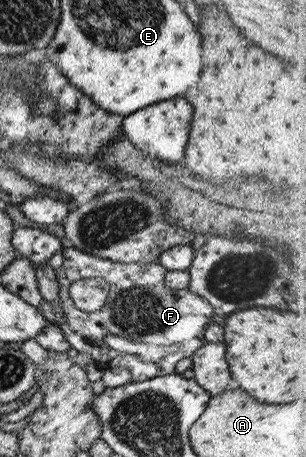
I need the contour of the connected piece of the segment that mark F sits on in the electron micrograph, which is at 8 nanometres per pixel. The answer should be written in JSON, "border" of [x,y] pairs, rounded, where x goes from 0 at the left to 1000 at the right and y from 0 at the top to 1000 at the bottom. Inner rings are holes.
{"border":[[[242,540],[203,545],[203,556],[203,578],[190,591],[180,593],[180,606],[186,608],[186,659],[206,687],[206,707],[190,716],[203,724],[225,757],[242,761],[255,772],[294,775],[301,788],[320,794],[320,805],[337,810],[415,805],[428,823],[425,834],[464,834],[510,823],[542,823],[569,814],[569,796],[588,788],[588,783],[621,781],[650,757],[670,751],[663,726],[667,718],[690,707],[686,696],[693,696],[696,674],[676,656],[641,648],[641,643],[621,639],[614,632],[552,632],[549,624],[536,617],[542,591],[516,575],[399,578],[271,554],[265,547]],[[291,606],[340,611],[353,619],[346,656],[333,674],[324,674],[314,683],[255,678],[225,650],[222,628],[229,619],[255,611],[288,611]],[[353,733],[405,737],[431,748],[529,755],[546,761],[546,772],[520,792],[464,792],[441,775],[412,775],[408,770],[366,764],[356,755],[346,755],[340,744]]]}

